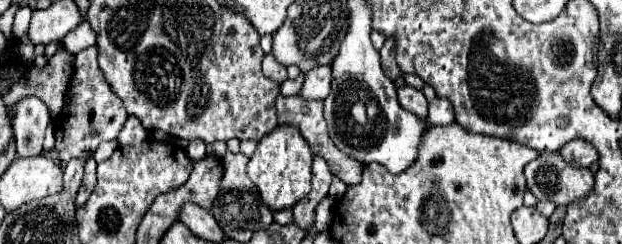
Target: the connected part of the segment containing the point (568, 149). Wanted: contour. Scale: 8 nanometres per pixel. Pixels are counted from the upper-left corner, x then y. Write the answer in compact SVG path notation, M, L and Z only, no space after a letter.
M569 141L559 149L559 155L563 157L565 163L573 167L589 167L591 163L597 161L597 151L593 145L587 145L587 141Z

